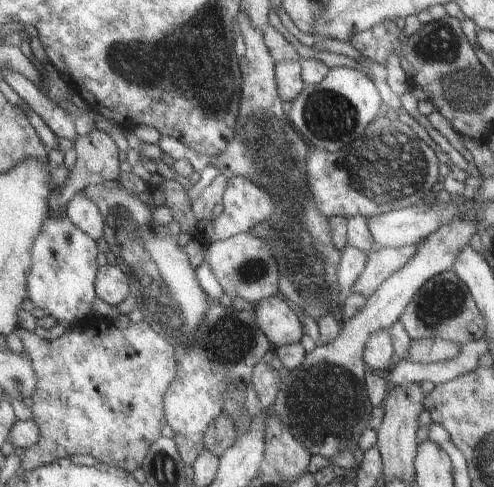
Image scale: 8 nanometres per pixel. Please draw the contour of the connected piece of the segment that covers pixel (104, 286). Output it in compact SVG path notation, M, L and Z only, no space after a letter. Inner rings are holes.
M117 265L101 266L97 287L99 298L112 306L122 304L128 296L132 295L131 277L127 271Z

